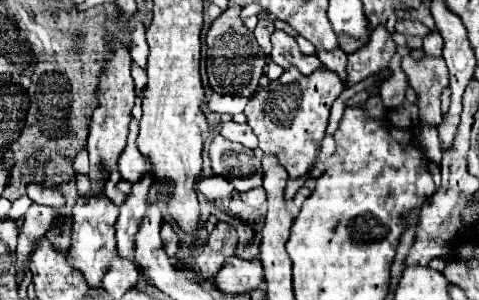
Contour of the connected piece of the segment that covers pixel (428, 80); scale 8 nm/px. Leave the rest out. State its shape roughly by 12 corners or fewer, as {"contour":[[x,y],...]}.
{"contour":[[402,59],[418,93],[420,121],[440,125],[440,93],[448,87],[444,59]]}

